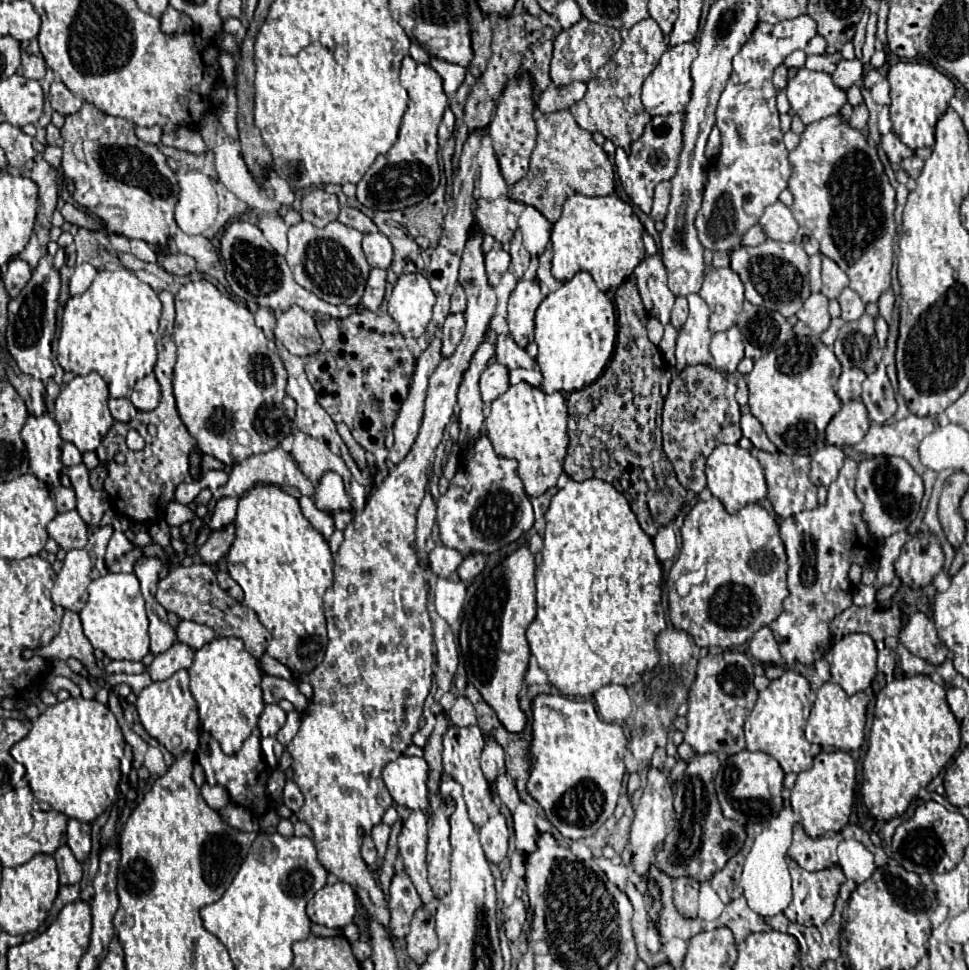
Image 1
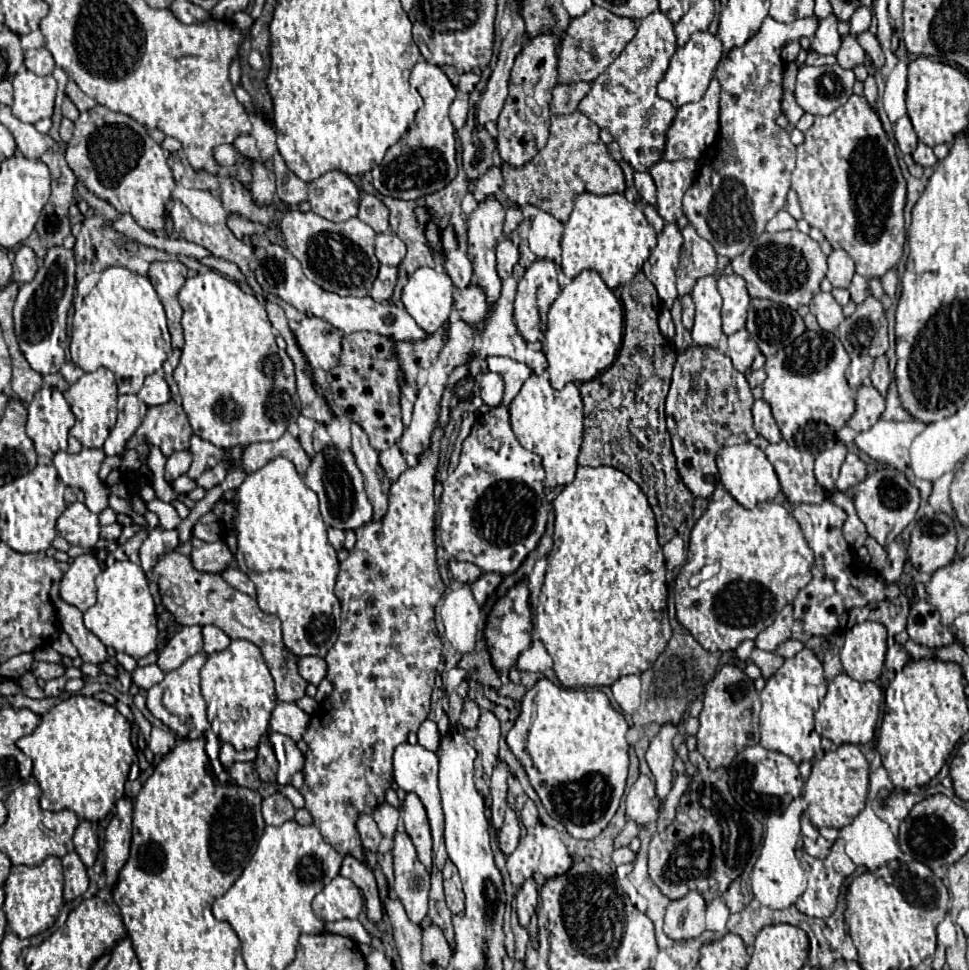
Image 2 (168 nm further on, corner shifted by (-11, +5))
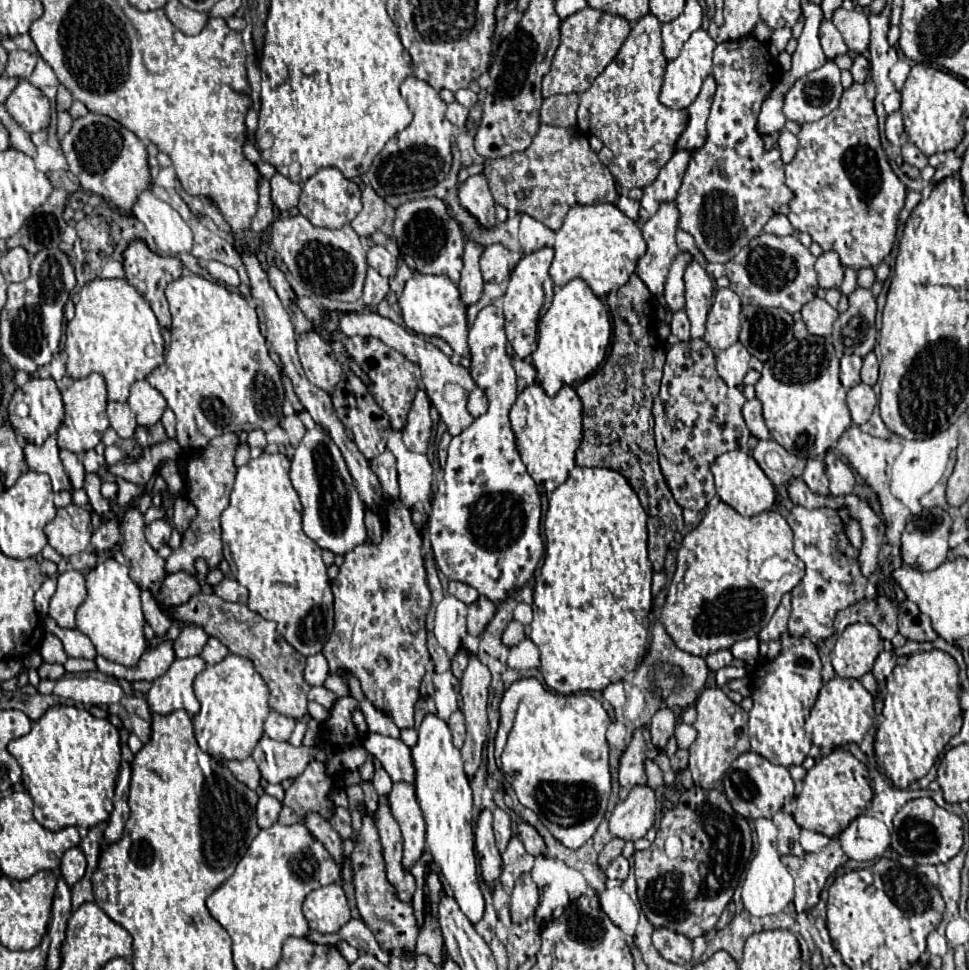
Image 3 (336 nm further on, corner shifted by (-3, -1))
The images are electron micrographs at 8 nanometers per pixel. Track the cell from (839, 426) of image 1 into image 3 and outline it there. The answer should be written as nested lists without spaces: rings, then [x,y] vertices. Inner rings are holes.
[[[859,383],[855,387],[851,387],[847,391],[847,405],[851,411],[851,419],[855,425],[863,425],[869,421],[875,405],[877,405],[877,397],[873,393],[873,389],[865,383]]]

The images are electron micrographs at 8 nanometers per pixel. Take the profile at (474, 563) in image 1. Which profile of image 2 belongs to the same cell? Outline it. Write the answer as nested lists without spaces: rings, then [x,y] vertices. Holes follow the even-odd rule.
[[[485,573],[485,575],[481,575],[475,583],[471,583],[471,589],[473,589],[475,601],[483,607],[485,601],[487,601],[487,597],[499,587],[499,583],[501,583],[499,573]]]

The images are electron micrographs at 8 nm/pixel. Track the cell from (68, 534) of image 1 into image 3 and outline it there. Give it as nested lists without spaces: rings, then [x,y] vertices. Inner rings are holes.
[[[75,505],[57,509],[57,517],[45,527],[49,545],[63,557],[85,551],[89,547],[91,533],[91,513]]]

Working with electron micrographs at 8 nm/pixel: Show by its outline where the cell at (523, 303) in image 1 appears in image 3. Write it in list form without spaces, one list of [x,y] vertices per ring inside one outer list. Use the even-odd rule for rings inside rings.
[[[543,247],[543,249],[535,251],[535,253],[529,253],[529,255],[521,257],[517,267],[509,275],[507,291],[503,295],[505,331],[507,331],[509,343],[513,345],[515,353],[521,359],[529,357],[535,351],[535,347],[537,347],[537,319],[539,319],[539,311],[541,318],[547,312],[553,300],[554,284],[549,275],[551,261],[553,261],[553,249],[551,247]],[[543,299],[545,299],[544,304]],[[541,305],[543,305],[542,308]]]

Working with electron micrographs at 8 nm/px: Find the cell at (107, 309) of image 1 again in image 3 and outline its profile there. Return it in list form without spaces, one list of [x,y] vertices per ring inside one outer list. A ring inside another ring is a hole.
[[[93,279],[79,291],[75,317],[65,331],[67,375],[83,379],[89,373],[103,375],[109,401],[127,401],[135,381],[145,379],[155,367],[163,365],[161,325],[149,303],[125,279]]]

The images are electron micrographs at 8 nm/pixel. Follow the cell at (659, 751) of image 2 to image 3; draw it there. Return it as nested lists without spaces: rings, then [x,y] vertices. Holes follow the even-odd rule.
[[[659,709],[653,715],[649,733],[651,733],[651,743],[655,743],[655,747],[663,749],[667,745],[667,739],[673,735],[675,731],[675,715],[671,709]]]

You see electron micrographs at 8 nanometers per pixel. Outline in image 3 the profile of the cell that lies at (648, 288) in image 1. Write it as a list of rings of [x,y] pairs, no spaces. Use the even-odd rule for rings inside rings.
[[[663,203],[659,211],[641,227],[647,241],[647,253],[639,259],[635,273],[655,297],[663,295],[667,271],[679,253],[679,247],[675,243],[677,225],[679,211],[675,203]]]

